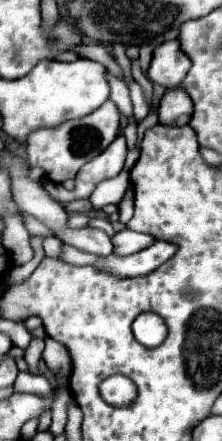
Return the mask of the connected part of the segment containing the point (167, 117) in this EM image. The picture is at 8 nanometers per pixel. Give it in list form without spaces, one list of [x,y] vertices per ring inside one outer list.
[[[167,90],[159,104],[159,124],[165,126],[185,126],[193,116],[193,102],[185,90]]]

